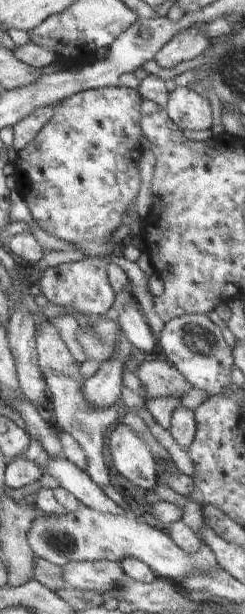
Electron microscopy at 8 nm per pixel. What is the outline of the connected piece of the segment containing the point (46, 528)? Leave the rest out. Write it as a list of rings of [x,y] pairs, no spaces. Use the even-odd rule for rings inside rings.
[[[82,505],[78,510],[66,512],[64,514],[47,514],[38,516],[32,523],[28,532],[28,539],[36,558],[42,558],[55,563],[60,567],[65,567],[70,562],[97,562],[110,560],[121,563],[126,558],[136,558],[148,564],[161,579],[172,581],[179,586],[179,581],[186,576],[191,576],[200,570],[219,570],[219,559],[214,550],[208,545],[201,545],[200,551],[194,555],[186,553],[165,529],[156,524],[141,522],[133,516],[115,516],[103,514],[97,509]]]

